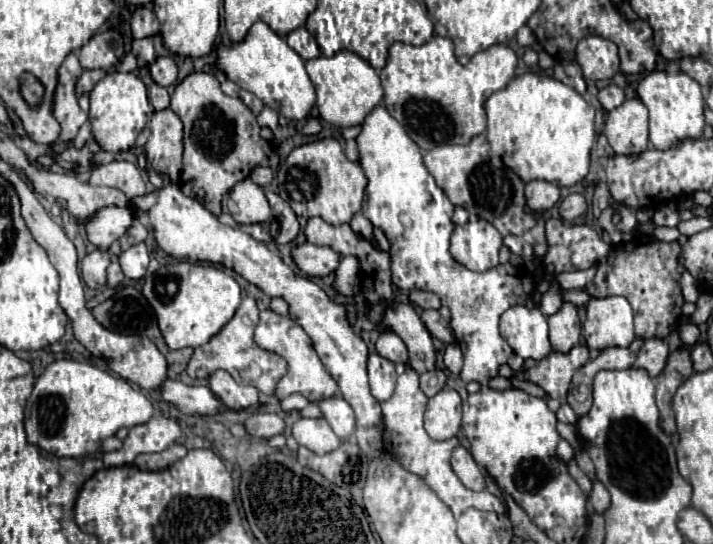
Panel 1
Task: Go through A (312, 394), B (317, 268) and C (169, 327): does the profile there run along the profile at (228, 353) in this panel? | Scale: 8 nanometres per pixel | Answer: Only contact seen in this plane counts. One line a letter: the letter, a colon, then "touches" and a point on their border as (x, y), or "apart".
A: touches (272, 351)
B: apart
C: touches (223, 327)

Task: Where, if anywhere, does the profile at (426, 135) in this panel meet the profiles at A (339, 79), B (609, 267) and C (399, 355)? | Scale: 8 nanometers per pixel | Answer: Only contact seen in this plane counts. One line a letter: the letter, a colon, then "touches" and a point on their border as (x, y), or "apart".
A: touches (383, 91)
B: apart
C: apart

